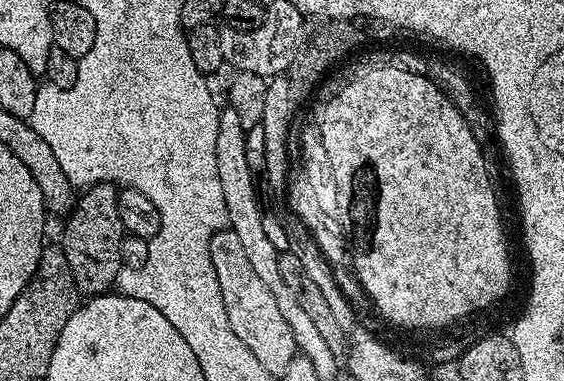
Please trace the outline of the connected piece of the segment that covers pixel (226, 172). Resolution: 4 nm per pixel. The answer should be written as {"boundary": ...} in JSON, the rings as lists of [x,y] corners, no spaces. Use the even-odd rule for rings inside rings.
{"boundary":[[[227,106],[219,110],[216,169],[220,173],[220,189],[224,189],[224,205],[228,209],[226,221],[229,230],[234,231],[240,237],[240,242],[244,245],[245,256],[248,257],[253,272],[264,281],[266,288],[275,297],[277,304],[280,305],[281,316],[285,321],[293,324],[296,317],[304,316],[304,308],[301,307],[300,301],[296,301],[296,296],[292,293],[292,285],[287,285],[284,282],[284,276],[280,274],[280,261],[278,260],[280,253],[276,245],[272,245],[266,232],[267,220],[262,219],[262,207],[258,204],[258,187],[254,184],[256,175],[248,169],[248,156],[244,153],[245,140],[246,130],[244,125],[240,125],[240,116],[236,114],[236,109]]]}

